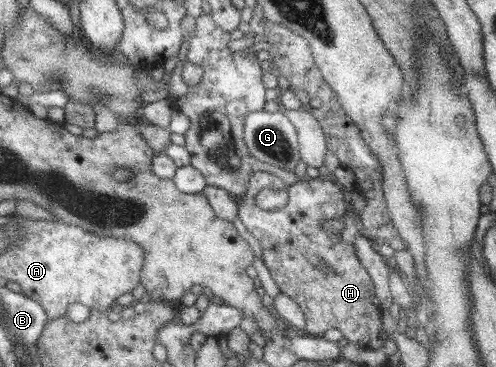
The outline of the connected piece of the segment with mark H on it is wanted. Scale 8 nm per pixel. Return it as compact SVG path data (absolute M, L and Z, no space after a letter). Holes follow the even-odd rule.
M256 171L250 173L246 190L244 191L244 194L241 196L241 201L238 204L237 216L240 219L240 222L246 228L246 230L252 235L253 243L255 245L258 245L258 247L260 248L262 252L260 259L268 269L270 277L277 285L279 293L287 295L287 297L293 299L293 301L295 301L295 304L299 307L299 310L303 313L303 316L305 317L304 329L307 332L307 334L309 334L309 336L323 338L323 334L325 333L325 331L334 328L335 330L339 330L339 332L341 332L341 335L343 335L343 341L346 342L347 340L349 344L352 344L357 348L369 348L371 350L377 350L383 346L383 343L385 343L386 335L383 333L383 329L381 329L381 308L376 299L376 296L374 295L374 285L372 284L370 275L366 272L366 269L360 264L358 257L355 255L354 247L351 244L343 241L340 233L338 234L332 232L331 230L328 230L325 226L322 226L320 224L322 223L322 221L332 221L332 219L340 219L340 217L342 217L348 210L350 210L347 199L348 195L344 192L342 186L339 185L331 177L299 179L294 184L287 186L284 184L284 181L279 176L273 175L272 172L267 173L262 171ZM267 186L272 187L273 189L285 188L286 192L288 193L288 201L286 202L285 207L275 211L265 211L263 209L259 209L255 205L254 195L257 193L257 191Z

